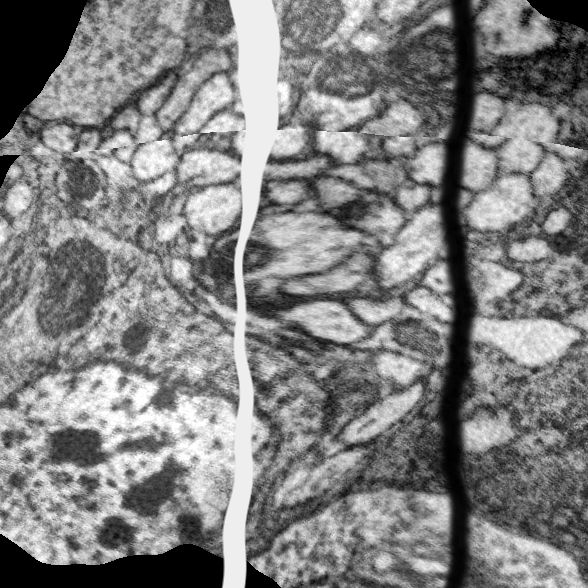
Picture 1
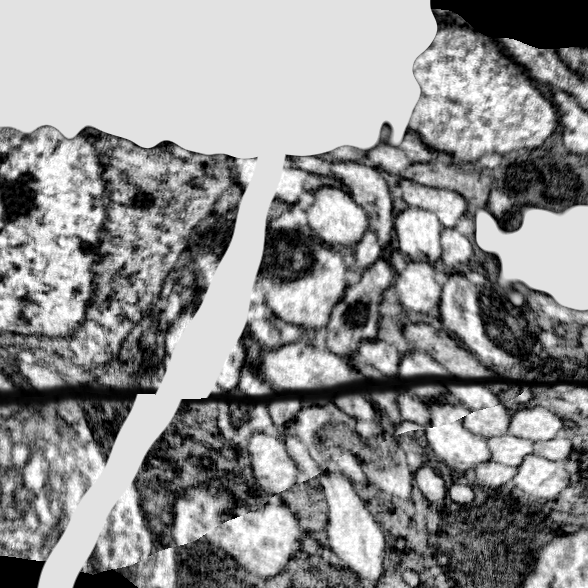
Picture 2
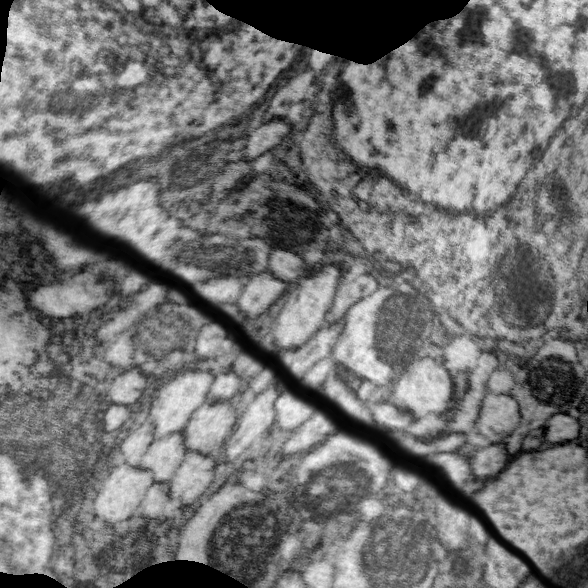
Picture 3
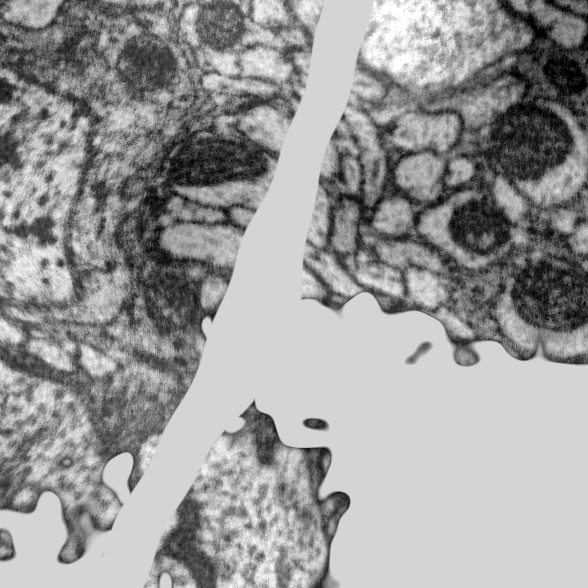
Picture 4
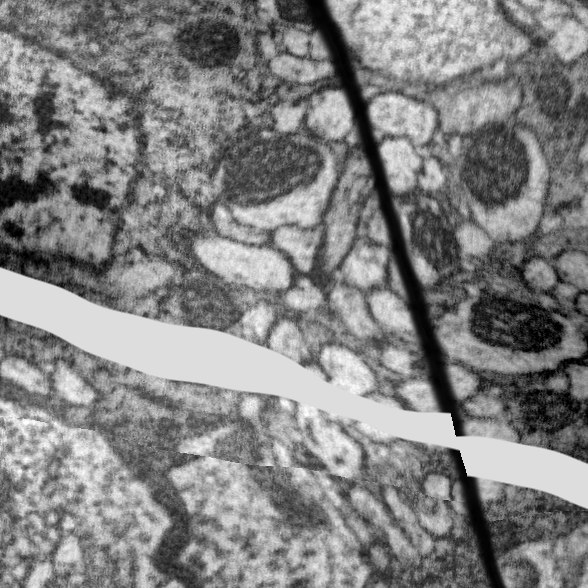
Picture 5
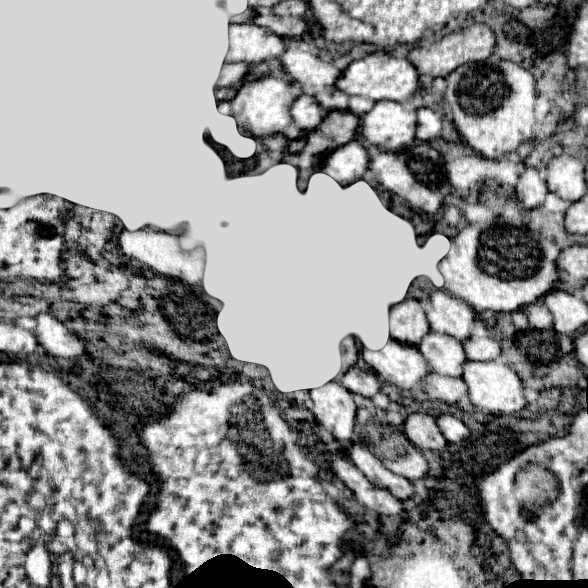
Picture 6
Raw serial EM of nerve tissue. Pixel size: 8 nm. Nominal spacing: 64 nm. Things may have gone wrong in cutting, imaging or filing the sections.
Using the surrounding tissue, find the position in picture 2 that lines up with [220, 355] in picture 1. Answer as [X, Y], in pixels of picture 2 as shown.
[138, 276]

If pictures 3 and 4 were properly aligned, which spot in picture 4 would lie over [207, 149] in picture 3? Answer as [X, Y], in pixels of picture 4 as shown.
[122, 413]

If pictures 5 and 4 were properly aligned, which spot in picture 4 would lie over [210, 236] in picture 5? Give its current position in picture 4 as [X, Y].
[152, 221]

